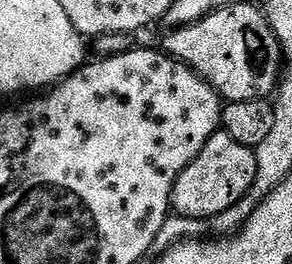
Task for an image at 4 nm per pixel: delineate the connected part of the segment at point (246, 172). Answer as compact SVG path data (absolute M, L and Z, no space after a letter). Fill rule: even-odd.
M223 129L215 131L210 141L202 145L202 153L198 153L198 157L182 169L178 181L174 181L171 210L191 219L216 219L248 195L257 173L255 150L234 141Z

